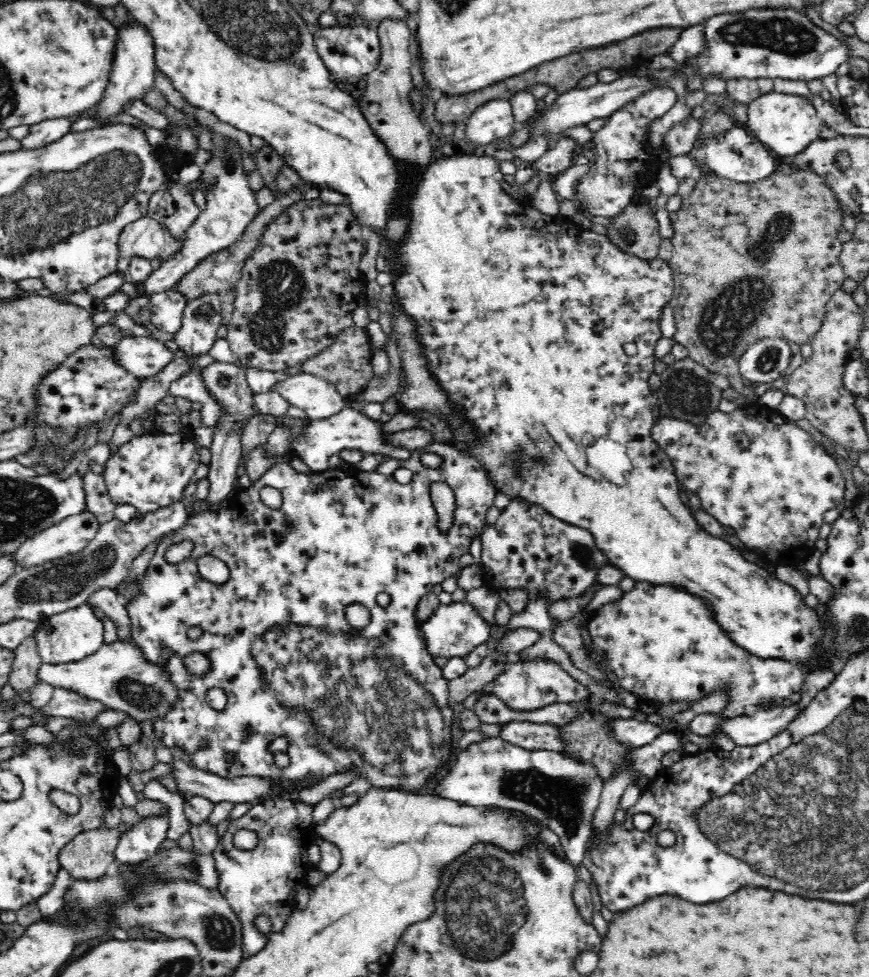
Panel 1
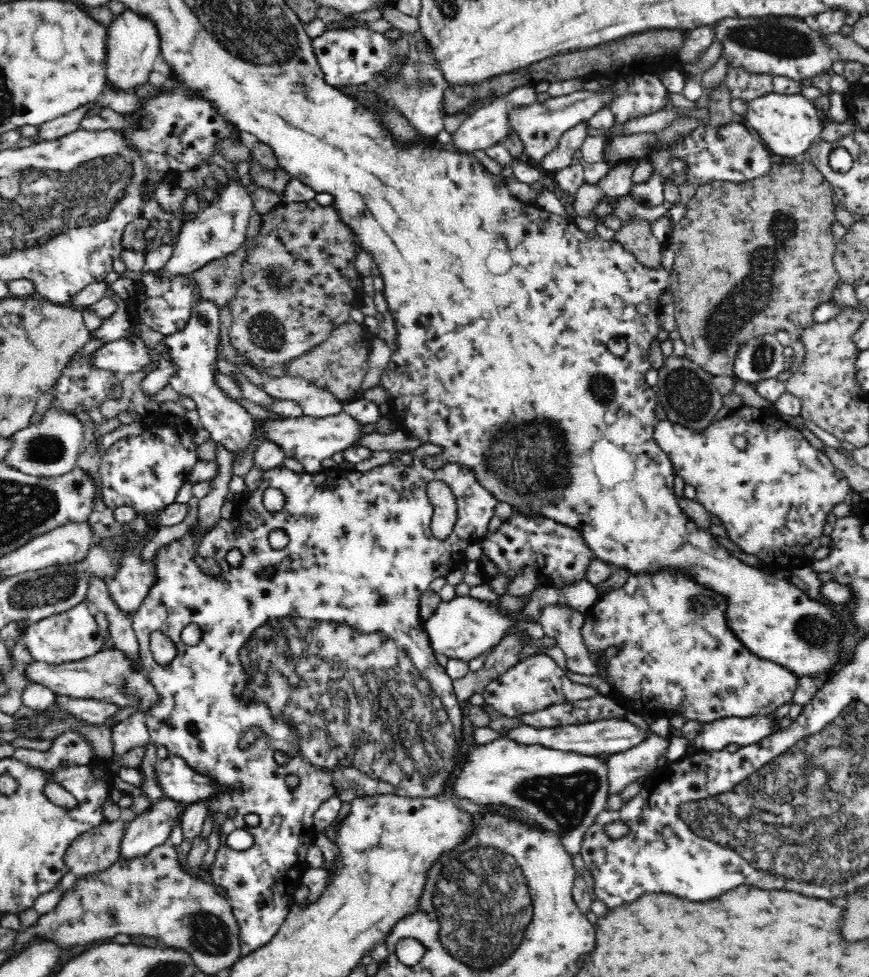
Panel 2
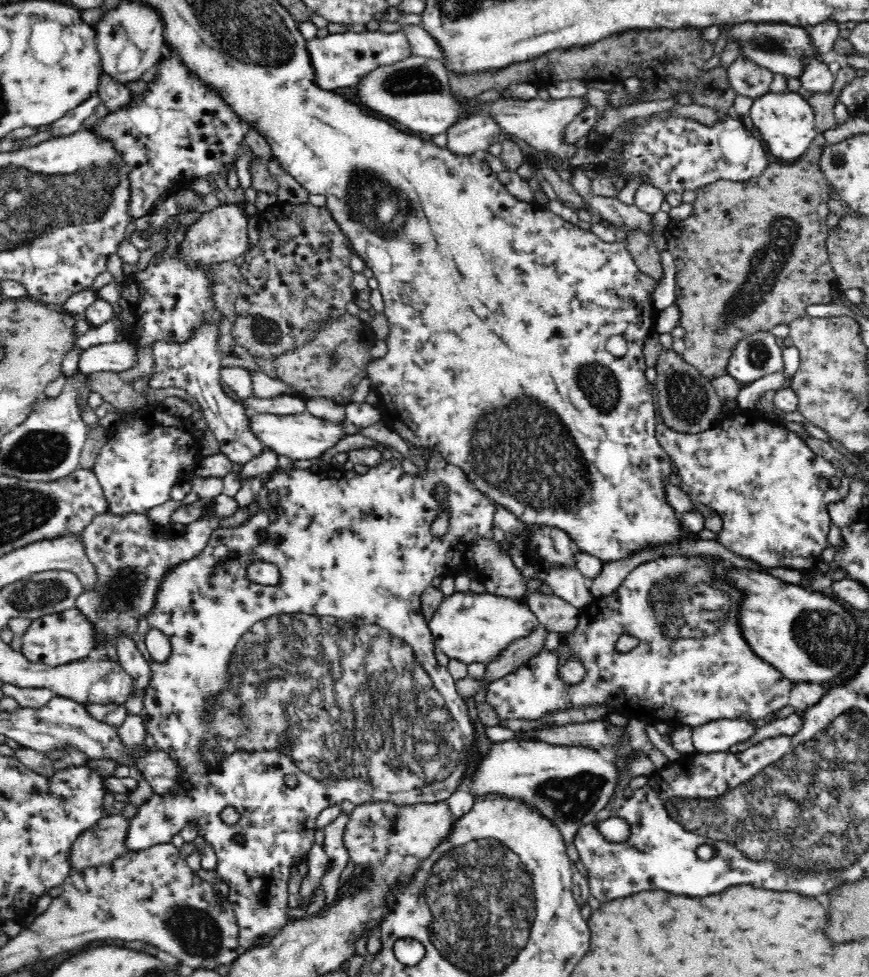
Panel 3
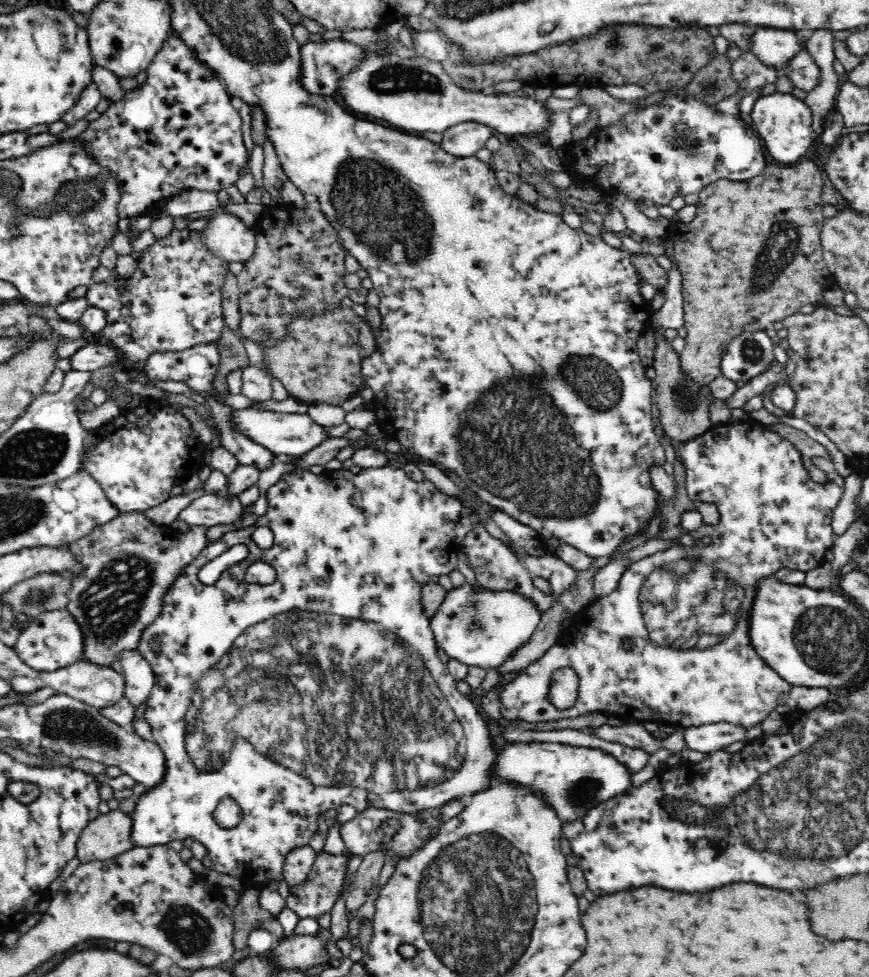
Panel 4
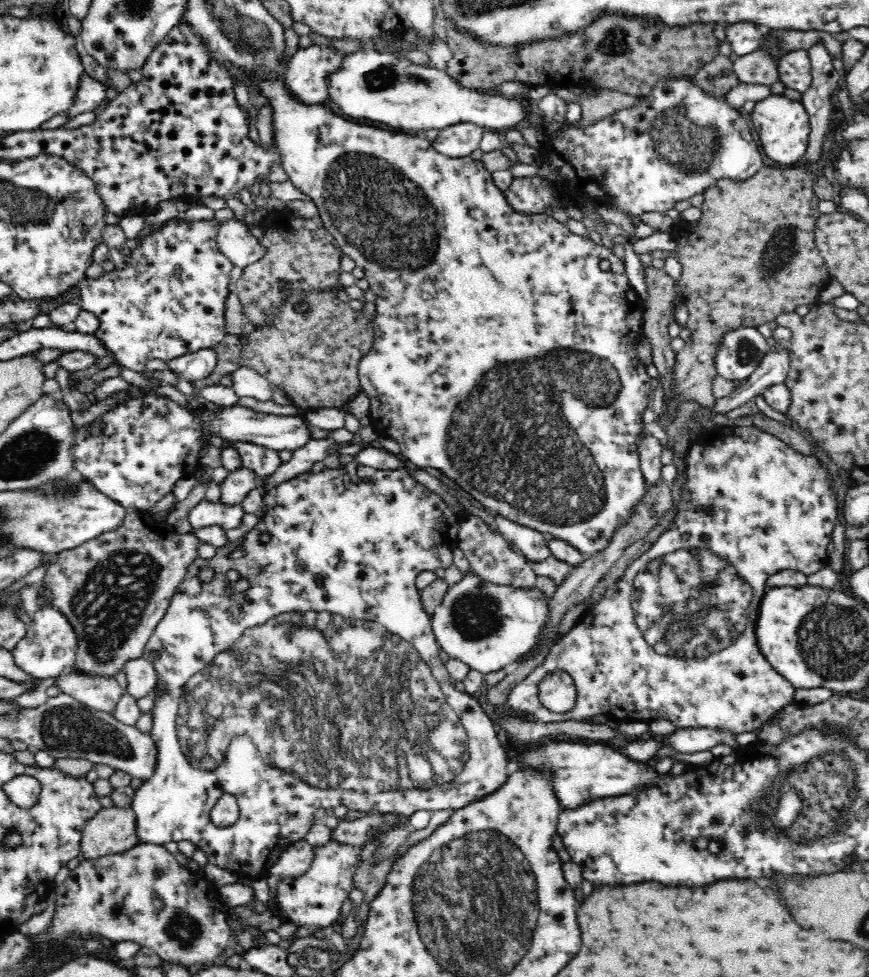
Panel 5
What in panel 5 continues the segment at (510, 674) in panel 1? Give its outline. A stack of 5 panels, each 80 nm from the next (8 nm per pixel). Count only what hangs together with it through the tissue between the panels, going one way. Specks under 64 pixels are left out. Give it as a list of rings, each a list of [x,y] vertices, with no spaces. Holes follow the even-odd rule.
[[[718,426],[702,431],[689,446],[685,456],[688,482],[686,488],[690,492],[691,511],[677,511],[672,524],[660,534],[647,552],[634,560],[626,568],[622,577],[610,584],[604,595],[596,604],[592,605],[587,613],[563,637],[557,639],[544,656],[542,664],[536,666],[524,680],[520,680],[506,700],[506,710],[512,714],[522,716],[538,723],[558,723],[564,721],[588,721],[592,716],[603,714],[607,718],[617,721],[645,721],[668,720],[677,729],[683,728],[720,728],[730,729],[733,733],[759,731],[770,718],[782,708],[792,705],[794,691],[783,676],[780,676],[772,665],[761,655],[756,644],[756,619],[761,596],[765,591],[766,580],[777,571],[793,570],[804,574],[812,574],[823,570],[828,565],[828,544],[832,542],[834,524],[839,519],[841,503],[840,481],[833,472],[831,465],[824,457],[802,457],[775,435],[765,432],[754,426]],[[702,508],[709,508],[711,513],[702,513]],[[555,671],[566,671],[574,677],[577,690],[577,704],[572,710],[565,713],[555,713],[542,705],[539,700],[539,688],[542,678],[551,676]]]

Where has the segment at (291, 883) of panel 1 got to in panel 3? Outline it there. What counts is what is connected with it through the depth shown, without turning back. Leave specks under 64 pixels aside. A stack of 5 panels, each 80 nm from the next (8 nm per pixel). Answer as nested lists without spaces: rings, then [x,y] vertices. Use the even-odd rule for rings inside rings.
[[[426,448],[418,452],[424,460],[424,466],[426,466],[426,468],[420,468],[418,474],[404,472],[401,467],[402,458],[398,455],[370,467],[365,474],[358,474],[353,470],[346,471],[342,466],[339,468],[327,467],[317,473],[313,473],[309,469],[286,468],[270,472],[270,476],[264,482],[260,494],[253,501],[258,506],[256,514],[252,514],[240,526],[215,528],[205,544],[204,550],[198,556],[194,556],[190,560],[184,560],[184,562],[180,562],[174,568],[166,571],[161,578],[151,609],[140,615],[136,621],[133,634],[134,641],[136,641],[140,652],[144,653],[143,657],[151,670],[150,680],[145,690],[143,709],[139,715],[144,719],[146,730],[154,738],[157,748],[167,752],[172,758],[182,763],[184,771],[188,773],[188,786],[186,786],[188,790],[182,792],[182,795],[166,794],[162,797],[153,794],[144,804],[138,807],[137,813],[128,820],[129,825],[124,846],[129,852],[140,852],[157,844],[168,843],[188,821],[191,823],[194,819],[198,819],[200,836],[212,845],[217,856],[217,865],[212,873],[217,881],[225,882],[229,886],[229,895],[226,898],[230,901],[237,919],[239,948],[242,948],[242,952],[258,946],[260,940],[270,940],[276,937],[281,928],[287,924],[288,914],[286,912],[290,907],[288,884],[290,878],[292,878],[292,868],[296,866],[296,862],[308,857],[308,851],[314,844],[316,820],[322,810],[329,806],[336,806],[336,804],[340,805],[345,799],[353,804],[376,800],[392,802],[392,804],[398,804],[398,806],[418,804],[418,802],[442,802],[442,800],[449,799],[458,788],[462,788],[464,780],[469,778],[466,770],[470,762],[470,750],[476,742],[474,721],[469,715],[466,700],[457,694],[455,678],[448,672],[446,666],[438,663],[434,656],[433,638],[429,632],[427,620],[421,614],[421,596],[424,590],[432,584],[434,578],[455,575],[466,561],[465,555],[471,549],[472,544],[480,539],[480,536],[487,537],[491,535],[493,516],[499,504],[476,488],[464,469],[444,460],[440,452],[432,448]],[[440,482],[446,485],[448,502],[436,501],[434,497],[431,497],[434,486]],[[270,490],[277,490],[281,497],[280,506],[276,510],[271,510],[268,506],[268,492]],[[444,505],[448,507],[448,511],[452,515],[450,530],[448,530],[446,536],[436,538],[430,530],[431,520],[434,520],[434,517],[443,509]],[[262,536],[264,536],[264,540],[262,540]],[[278,536],[283,539],[276,541]],[[230,552],[238,554],[238,558],[236,560],[226,560]],[[258,561],[278,566],[279,581],[274,586],[254,582],[248,577],[248,573],[246,573],[248,566]],[[290,614],[294,614],[294,616],[290,616]],[[338,618],[344,624],[352,622],[360,628],[354,628],[354,626],[352,628],[342,628],[342,622]],[[152,629],[164,632],[172,642],[172,656],[168,658],[168,662],[160,664],[146,652],[145,636]],[[282,630],[288,630],[286,632],[288,638],[284,638],[286,634]],[[292,632],[294,632],[294,636],[302,634],[304,644],[308,642],[308,638],[306,638],[308,632],[310,632],[310,638],[314,634],[320,640],[320,642],[316,640],[316,643],[310,642],[312,645],[308,646],[308,656],[320,653],[320,666],[314,662],[314,658],[308,658],[308,656],[304,658],[304,656],[297,655],[298,660],[292,658],[295,651],[284,645],[300,642],[300,638],[290,640]],[[282,638],[286,642],[282,642]],[[317,644],[320,647],[316,646]],[[326,650],[328,650],[328,654],[326,654]],[[264,651],[268,652],[268,656],[266,653],[264,654]],[[289,666],[292,666],[292,668],[289,668]],[[286,670],[290,670],[290,672],[286,672]],[[319,678],[320,680],[318,680]],[[342,678],[348,678],[350,684],[354,688],[358,688],[358,690],[354,690],[354,694],[358,694],[360,702],[356,702],[358,706],[354,706],[354,708],[352,708],[352,690],[348,688],[348,684]],[[282,682],[284,682],[284,688],[280,686]],[[290,682],[292,682],[292,688],[286,686]],[[287,775],[296,776],[298,783],[294,787],[286,785],[284,779]],[[226,806],[231,806],[238,813],[238,820],[234,824],[226,824],[222,819],[222,812],[226,810]],[[236,833],[246,836],[244,844],[234,844],[231,841]]]

